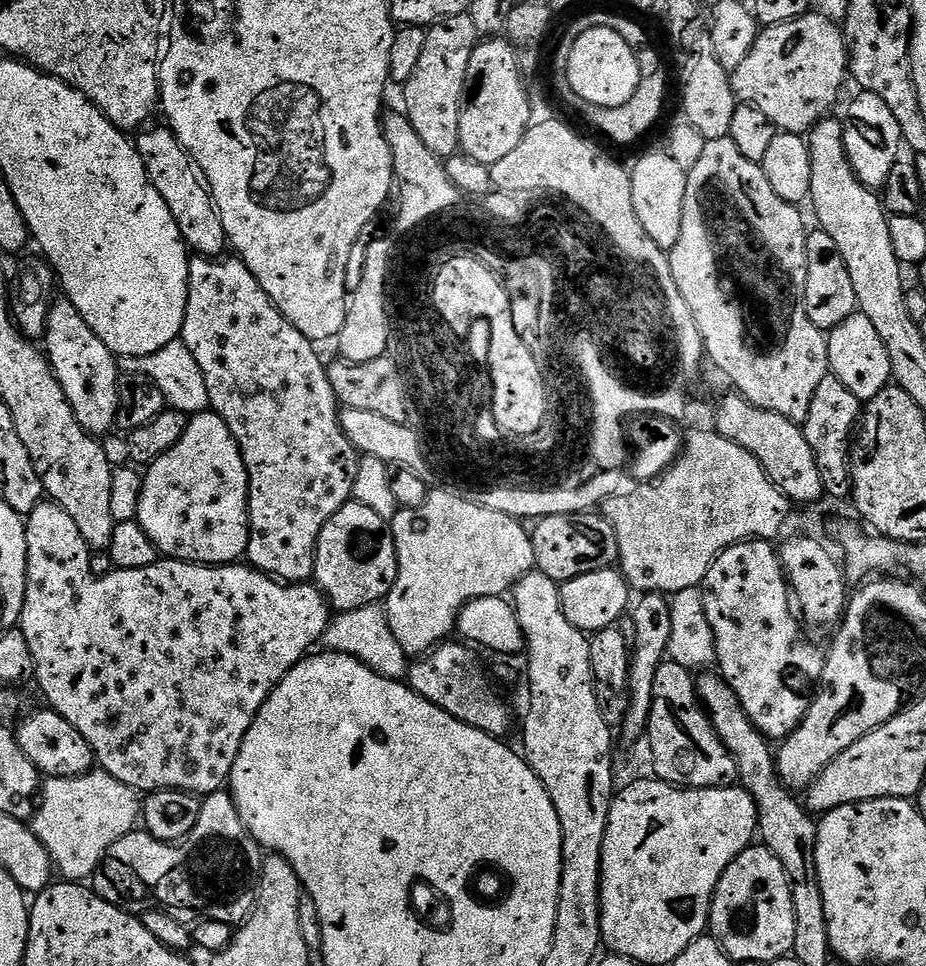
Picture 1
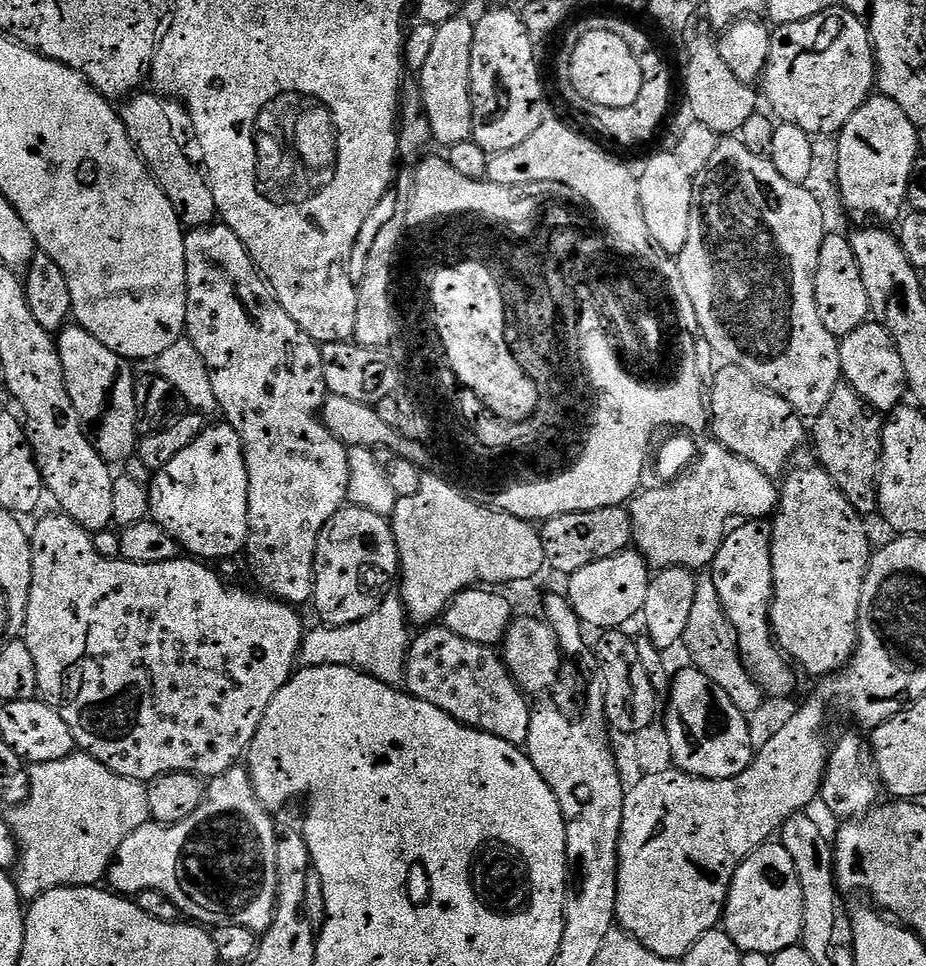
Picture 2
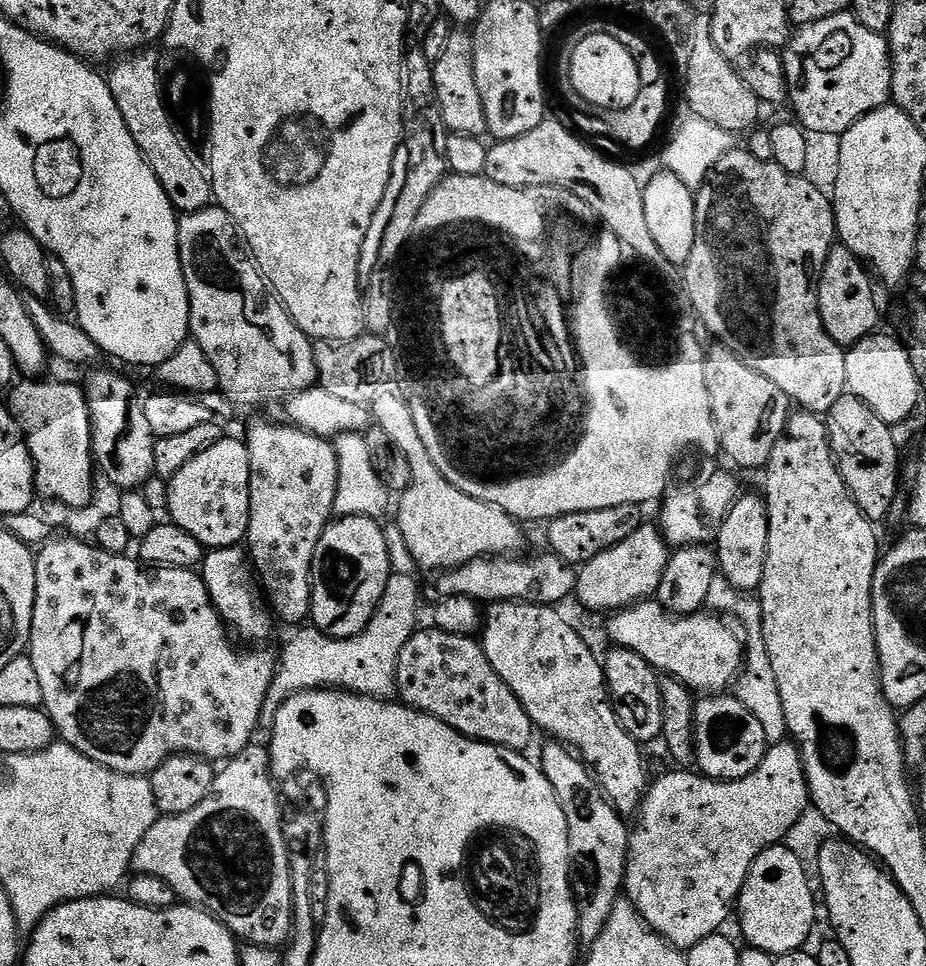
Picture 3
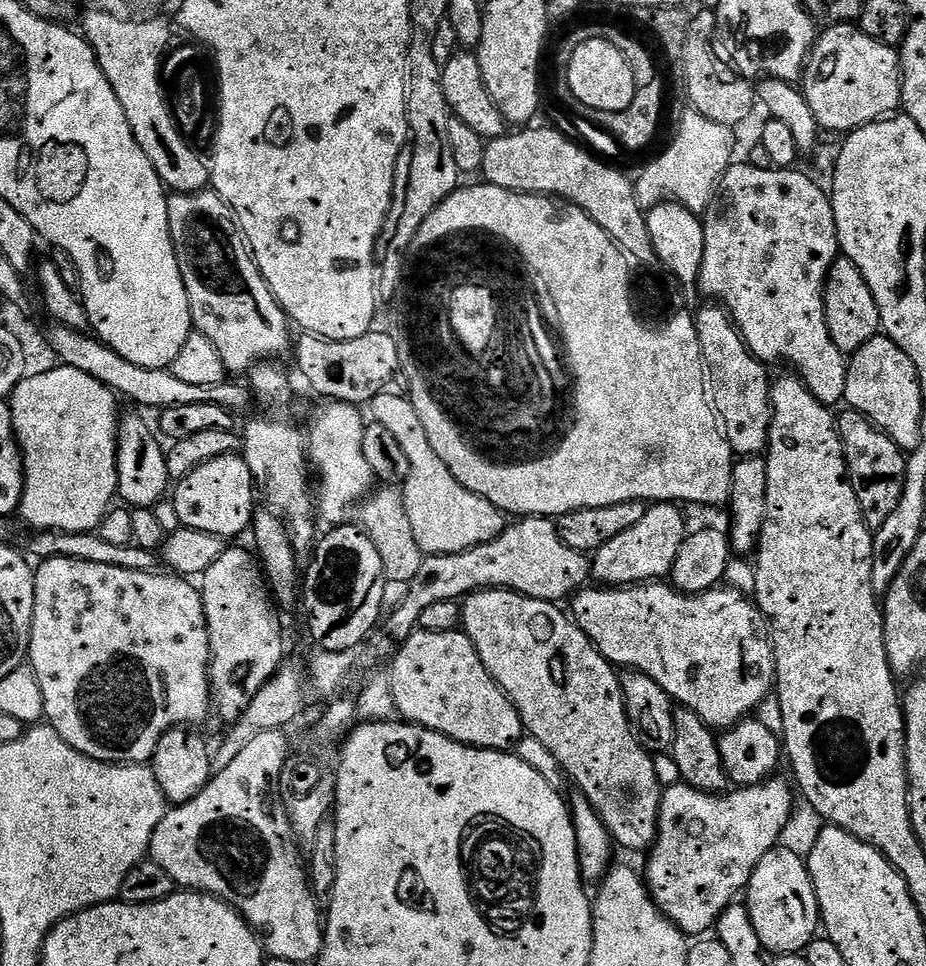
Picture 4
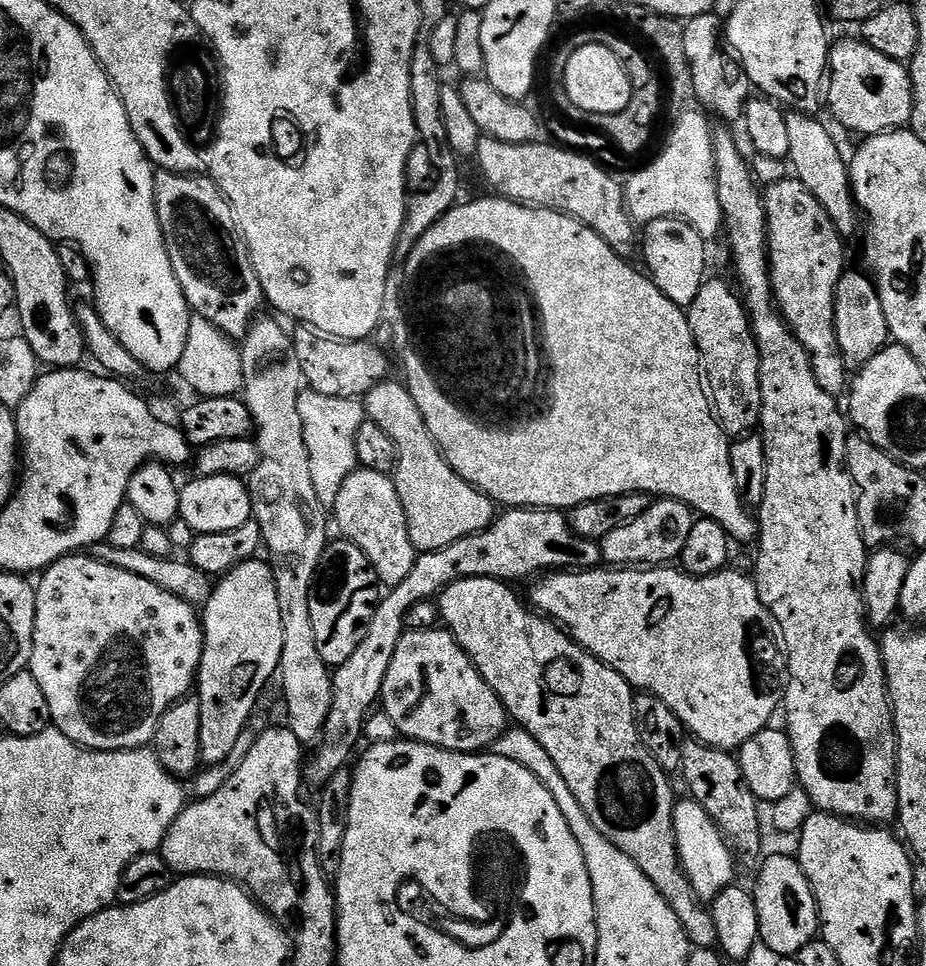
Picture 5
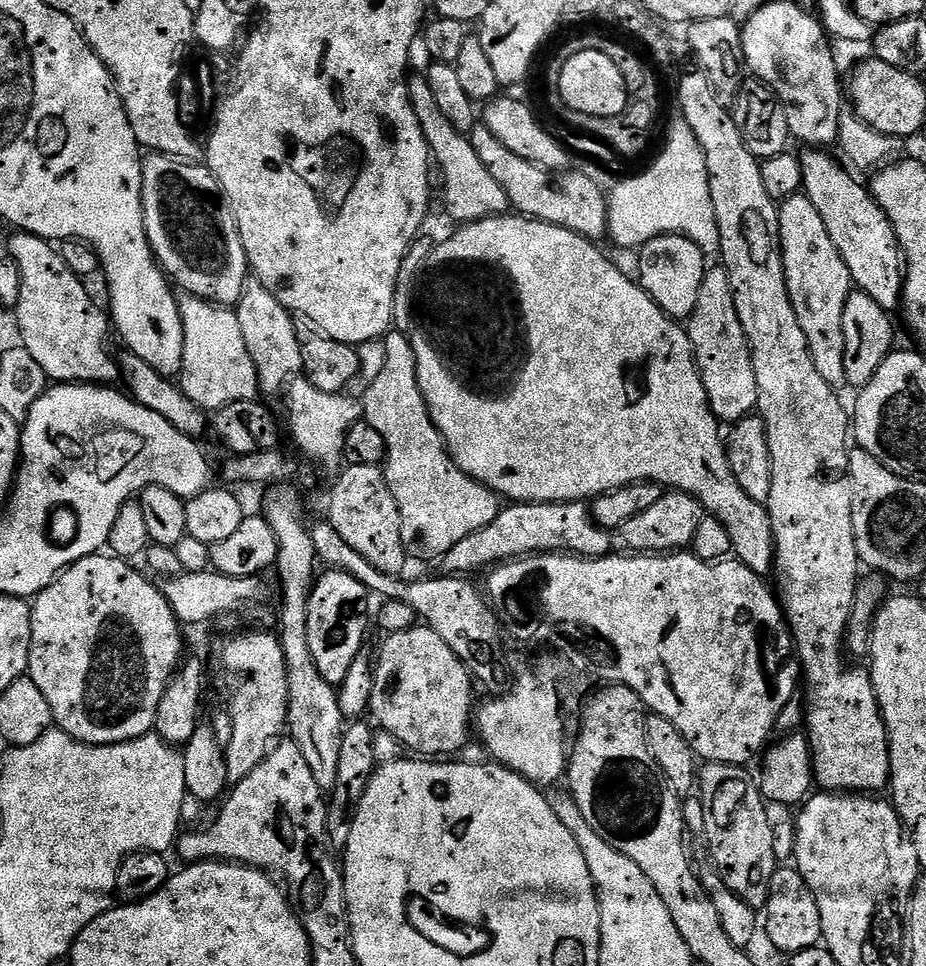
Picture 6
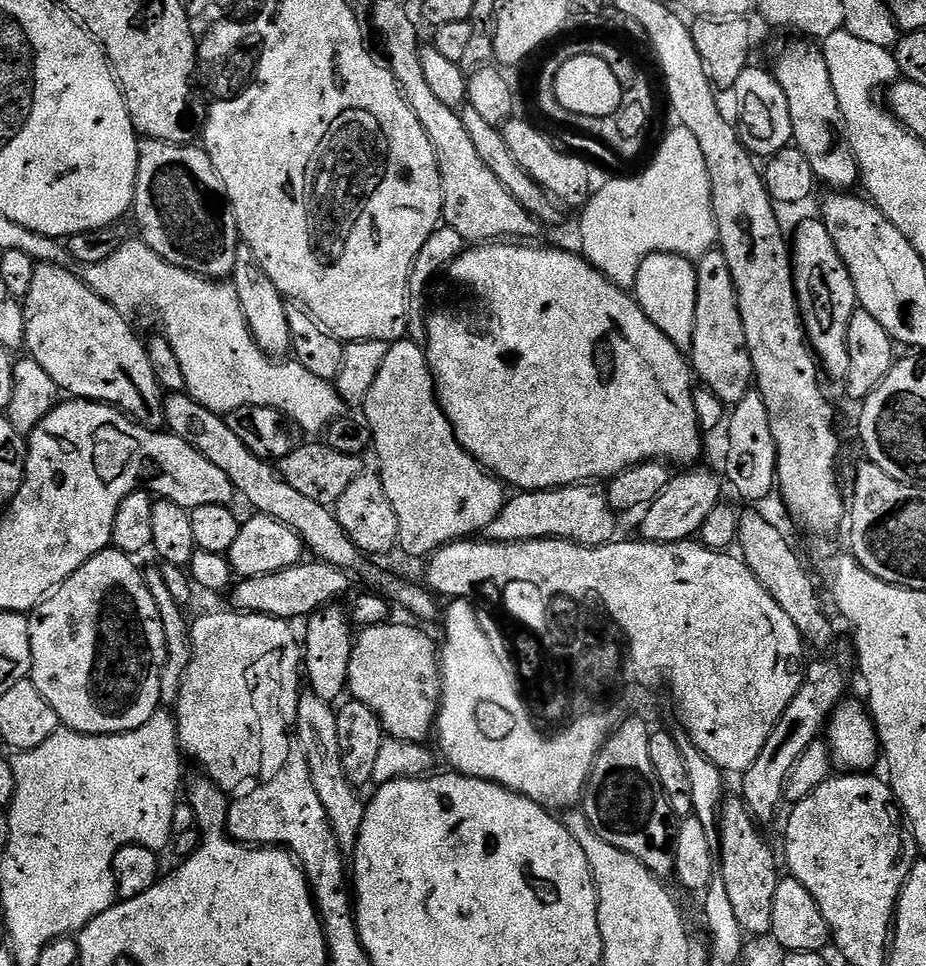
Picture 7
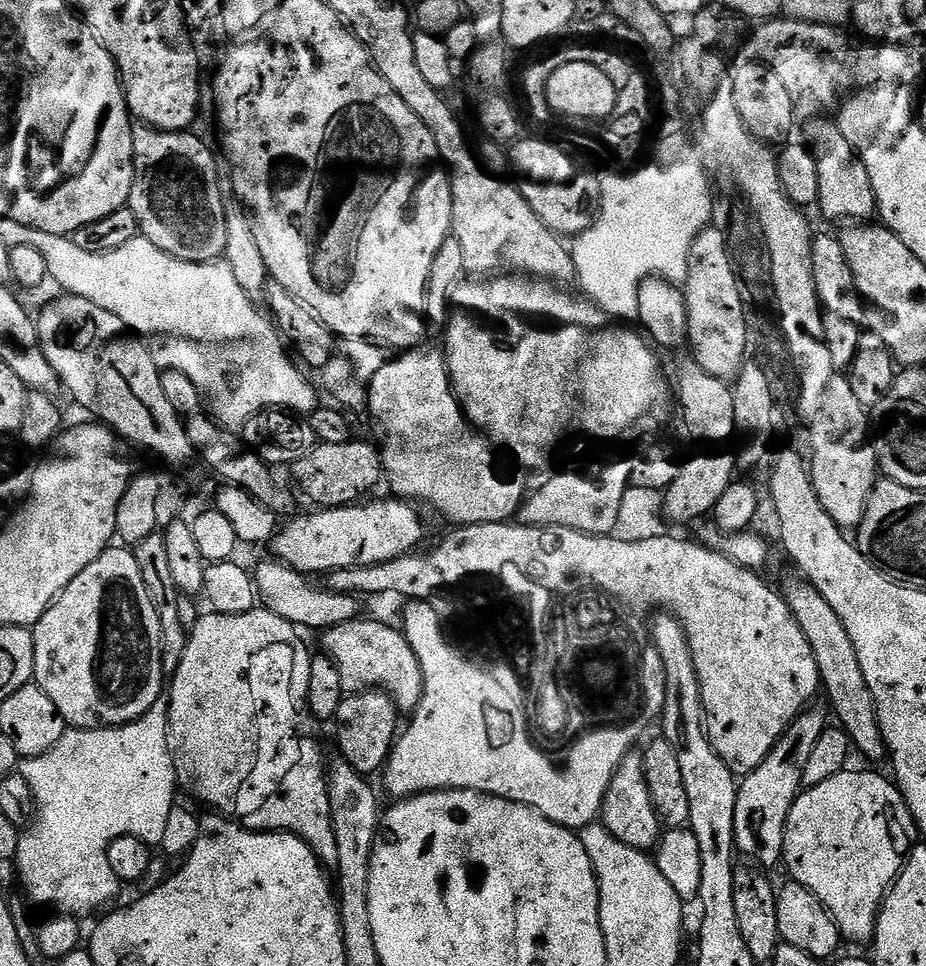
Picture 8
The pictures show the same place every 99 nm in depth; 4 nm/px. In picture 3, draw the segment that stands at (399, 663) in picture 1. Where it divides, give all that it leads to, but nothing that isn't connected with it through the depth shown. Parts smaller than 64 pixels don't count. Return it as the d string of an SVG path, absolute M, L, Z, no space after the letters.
M393 572L386 582L382 602L374 610L366 630L354 638L330 638L315 626L300 626L289 638L278 654L275 676L271 680L263 708L261 723L270 726L282 702L295 692L315 688L335 688L345 692L356 692L359 696L373 696L375 700L392 700L397 695L396 667L402 654L402 646L418 631L416 615L422 605L422 584L413 574Z

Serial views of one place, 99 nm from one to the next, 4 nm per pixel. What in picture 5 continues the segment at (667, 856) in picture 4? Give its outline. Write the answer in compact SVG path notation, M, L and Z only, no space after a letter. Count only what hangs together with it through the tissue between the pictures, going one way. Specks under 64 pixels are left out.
M684 798L674 810L674 838L680 855L680 865L694 890L694 894L705 902L711 902L722 890L733 883L738 861L727 840L720 833L720 827L706 814L697 800Z

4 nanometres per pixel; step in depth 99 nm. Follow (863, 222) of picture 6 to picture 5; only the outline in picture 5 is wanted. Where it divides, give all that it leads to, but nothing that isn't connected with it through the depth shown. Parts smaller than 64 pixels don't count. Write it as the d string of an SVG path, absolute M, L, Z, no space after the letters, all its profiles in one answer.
M789 111L787 113L786 131L790 138L790 150L786 160L794 173L795 179L800 180L802 186L806 186L806 190L810 190L810 194L814 194L814 198L818 198L822 210L826 210L826 214L830 214L830 218L837 230L840 231L841 237L849 238L848 236L852 236L856 232L856 216L858 217L856 202L852 199L852 186L848 183L849 161L846 156L840 153L840 148L836 145L835 138L828 133L827 126L816 119L820 118L803 112Z

